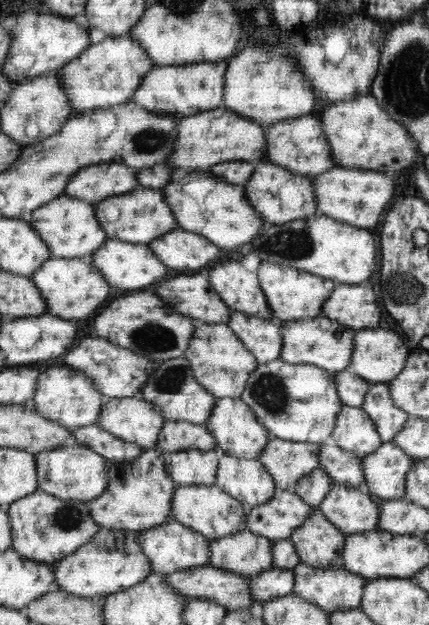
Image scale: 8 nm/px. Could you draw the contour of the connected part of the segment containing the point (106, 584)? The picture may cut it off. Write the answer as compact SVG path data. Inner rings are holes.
M100 529L92 539L64 557L54 570L55 588L75 597L104 599L107 595L127 590L152 573L150 560L144 556L134 532Z

